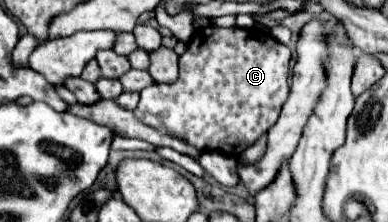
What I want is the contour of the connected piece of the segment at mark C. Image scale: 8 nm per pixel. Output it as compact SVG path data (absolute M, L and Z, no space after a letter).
M213 23L197 27L187 43L187 51L179 57L181 77L169 85L153 83L145 87L133 113L143 123L199 151L219 151L237 159L275 125L289 95L289 61L289 47L259 27L223 29Z

